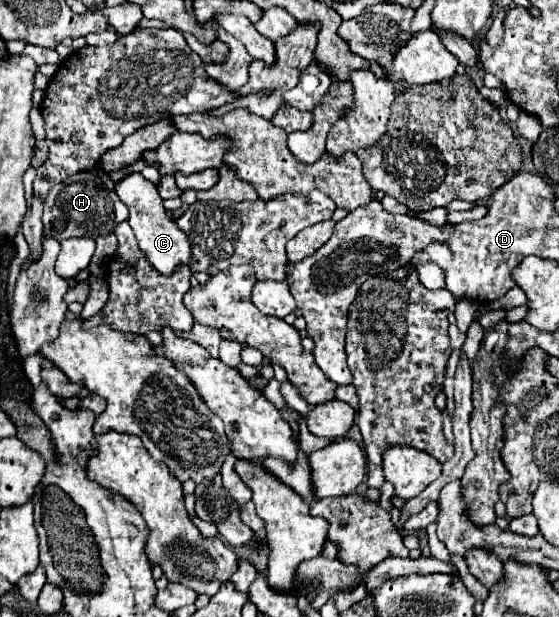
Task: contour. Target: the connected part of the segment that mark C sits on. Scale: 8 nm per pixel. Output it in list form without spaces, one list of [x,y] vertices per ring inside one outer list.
[[[131,173],[121,183],[117,183],[115,191],[121,197],[121,201],[129,207],[129,219],[127,221],[129,221],[135,237],[137,237],[139,249],[143,251],[147,261],[157,269],[159,275],[167,277],[179,265],[189,265],[191,263],[189,241],[187,241],[185,233],[177,227],[177,223],[171,221],[171,217],[167,217],[165,207],[163,207],[163,199],[159,197],[157,187],[151,181],[147,181],[141,173]]]

